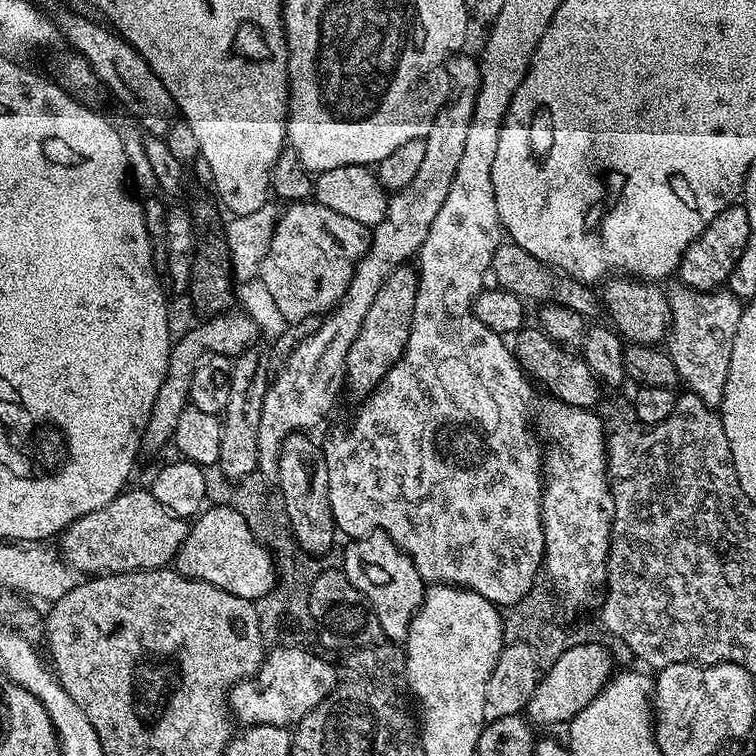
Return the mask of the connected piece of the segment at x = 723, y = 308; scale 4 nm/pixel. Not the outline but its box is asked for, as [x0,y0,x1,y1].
[666,283,742,409]

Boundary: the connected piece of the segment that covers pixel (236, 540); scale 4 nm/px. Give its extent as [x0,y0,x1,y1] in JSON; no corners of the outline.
[174,507,276,602]

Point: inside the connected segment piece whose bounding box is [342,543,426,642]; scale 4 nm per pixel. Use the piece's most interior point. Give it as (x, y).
(394, 591)

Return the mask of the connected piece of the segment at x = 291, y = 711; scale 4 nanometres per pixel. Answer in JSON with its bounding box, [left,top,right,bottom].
[228,647,338,726]

